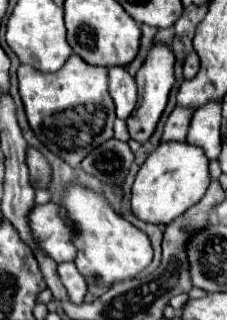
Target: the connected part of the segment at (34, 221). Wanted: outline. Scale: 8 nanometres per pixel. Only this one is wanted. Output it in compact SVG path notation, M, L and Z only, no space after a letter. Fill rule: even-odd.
M57 204L35 206L29 214L29 228L39 250L43 250L57 264L71 262L75 258L75 246L71 246L73 230L71 222L63 218L63 210Z

